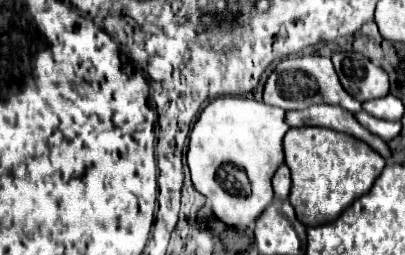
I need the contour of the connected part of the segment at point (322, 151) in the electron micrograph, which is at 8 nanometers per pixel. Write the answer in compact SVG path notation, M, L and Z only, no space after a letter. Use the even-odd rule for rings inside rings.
M290 128L284 136L284 154L292 174L288 200L304 226L336 220L354 200L372 188L386 166L386 160L366 142L330 128Z

